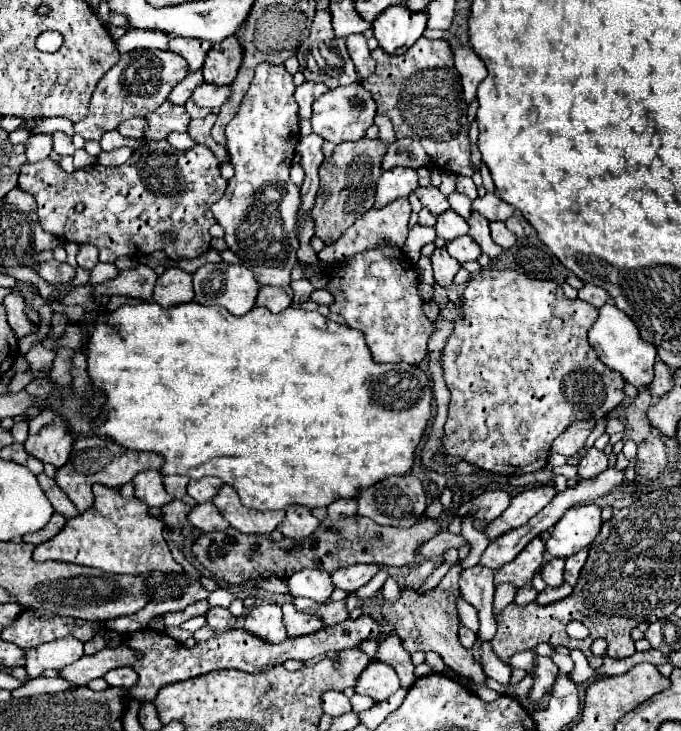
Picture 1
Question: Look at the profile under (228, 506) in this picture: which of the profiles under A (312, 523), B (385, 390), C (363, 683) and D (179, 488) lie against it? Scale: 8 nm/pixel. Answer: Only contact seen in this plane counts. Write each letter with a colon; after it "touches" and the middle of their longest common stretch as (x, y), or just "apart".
A: touches (282, 519)
B: touches (249, 507)
C: apart
D: apart

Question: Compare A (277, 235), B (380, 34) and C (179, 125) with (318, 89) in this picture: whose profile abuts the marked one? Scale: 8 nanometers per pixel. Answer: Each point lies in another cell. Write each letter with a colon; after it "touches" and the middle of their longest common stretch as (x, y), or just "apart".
A: touches (296, 103)
B: apart
C: apart

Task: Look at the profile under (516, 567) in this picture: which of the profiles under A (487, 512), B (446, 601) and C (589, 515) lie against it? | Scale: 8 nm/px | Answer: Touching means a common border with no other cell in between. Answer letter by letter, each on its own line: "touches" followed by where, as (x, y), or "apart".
A: apart
B: apart
C: touches (545, 541)

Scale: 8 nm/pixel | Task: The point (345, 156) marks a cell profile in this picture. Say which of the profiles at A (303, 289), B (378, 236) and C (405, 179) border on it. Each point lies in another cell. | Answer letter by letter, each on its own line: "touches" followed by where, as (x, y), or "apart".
A: apart
B: touches (349, 227)
C: touches (375, 188)

